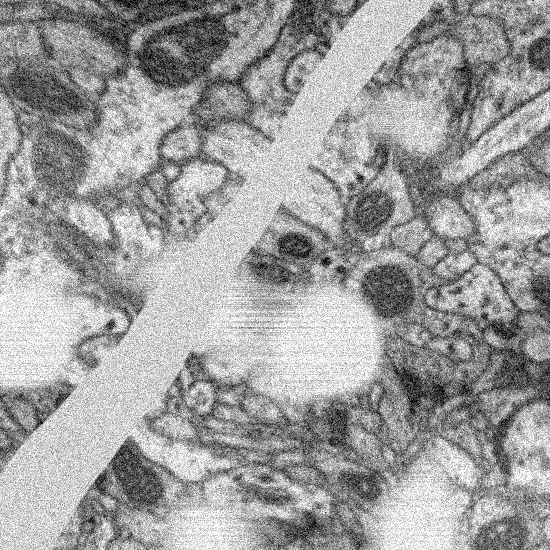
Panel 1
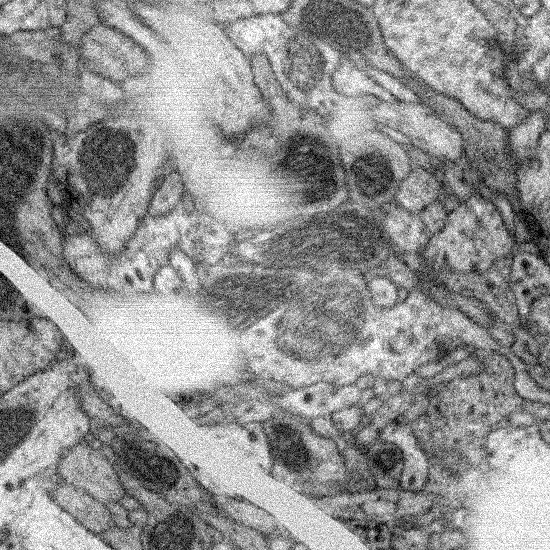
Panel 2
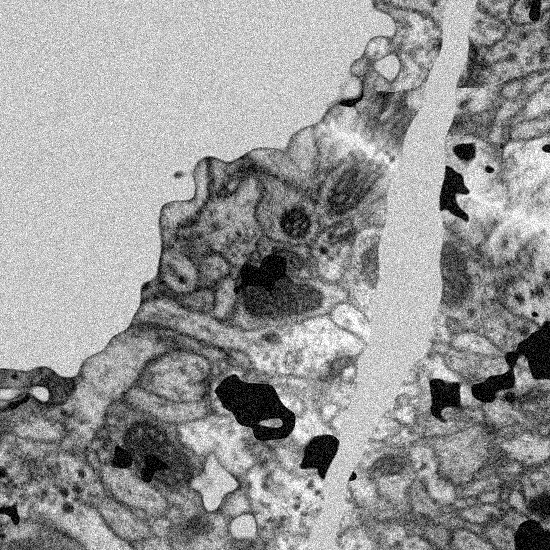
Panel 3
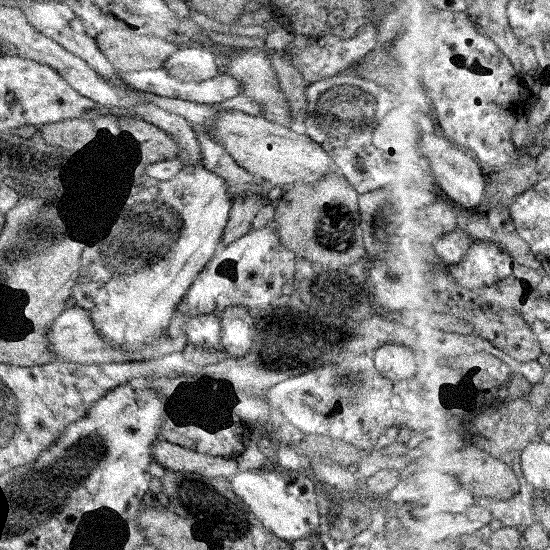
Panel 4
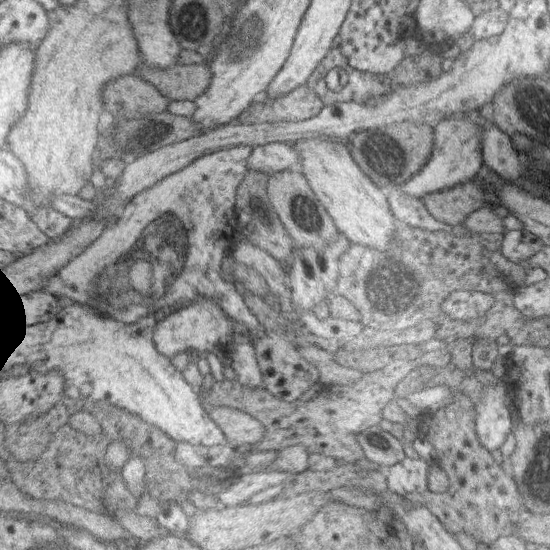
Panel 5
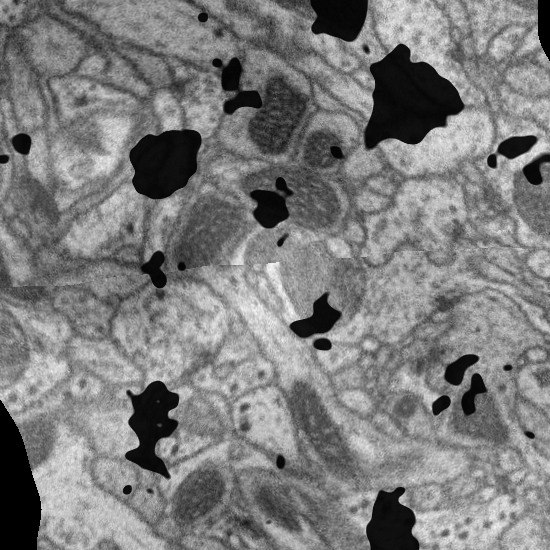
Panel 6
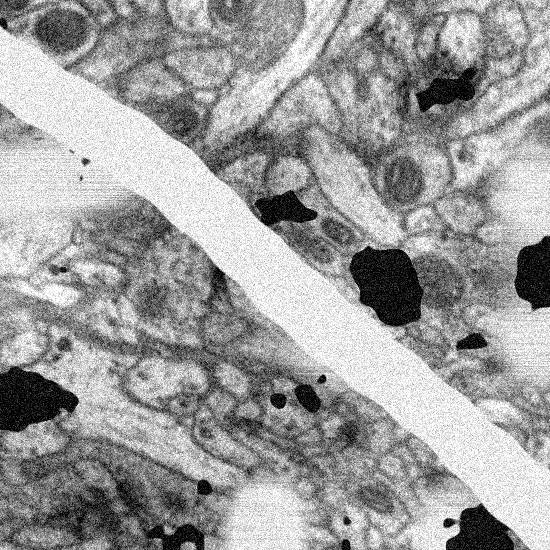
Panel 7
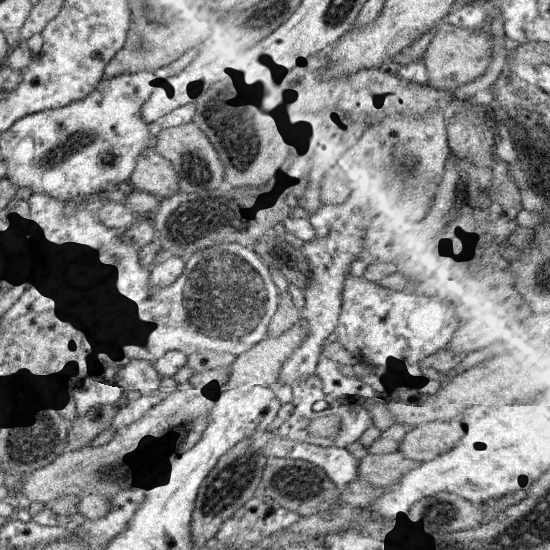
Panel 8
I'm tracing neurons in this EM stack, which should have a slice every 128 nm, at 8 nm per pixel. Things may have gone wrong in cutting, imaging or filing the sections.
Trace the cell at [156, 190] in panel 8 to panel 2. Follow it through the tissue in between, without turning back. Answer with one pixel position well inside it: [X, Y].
[425, 186]

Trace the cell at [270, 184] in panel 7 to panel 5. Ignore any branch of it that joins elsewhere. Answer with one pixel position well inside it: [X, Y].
[272, 159]

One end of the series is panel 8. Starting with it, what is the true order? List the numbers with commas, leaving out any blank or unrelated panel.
8, 6, 2, 4, 3, 1, 7, 5

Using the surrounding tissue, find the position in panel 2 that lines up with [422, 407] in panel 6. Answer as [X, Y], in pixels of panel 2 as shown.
[403, 459]

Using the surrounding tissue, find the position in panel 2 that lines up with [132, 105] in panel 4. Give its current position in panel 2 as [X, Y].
[109, 16]

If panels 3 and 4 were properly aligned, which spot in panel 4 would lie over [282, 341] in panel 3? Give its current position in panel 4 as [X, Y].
[312, 397]

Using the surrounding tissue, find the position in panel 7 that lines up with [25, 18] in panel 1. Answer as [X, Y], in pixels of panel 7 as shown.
[147, 56]

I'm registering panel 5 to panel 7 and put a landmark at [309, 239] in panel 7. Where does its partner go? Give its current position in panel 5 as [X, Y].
[269, 218]

